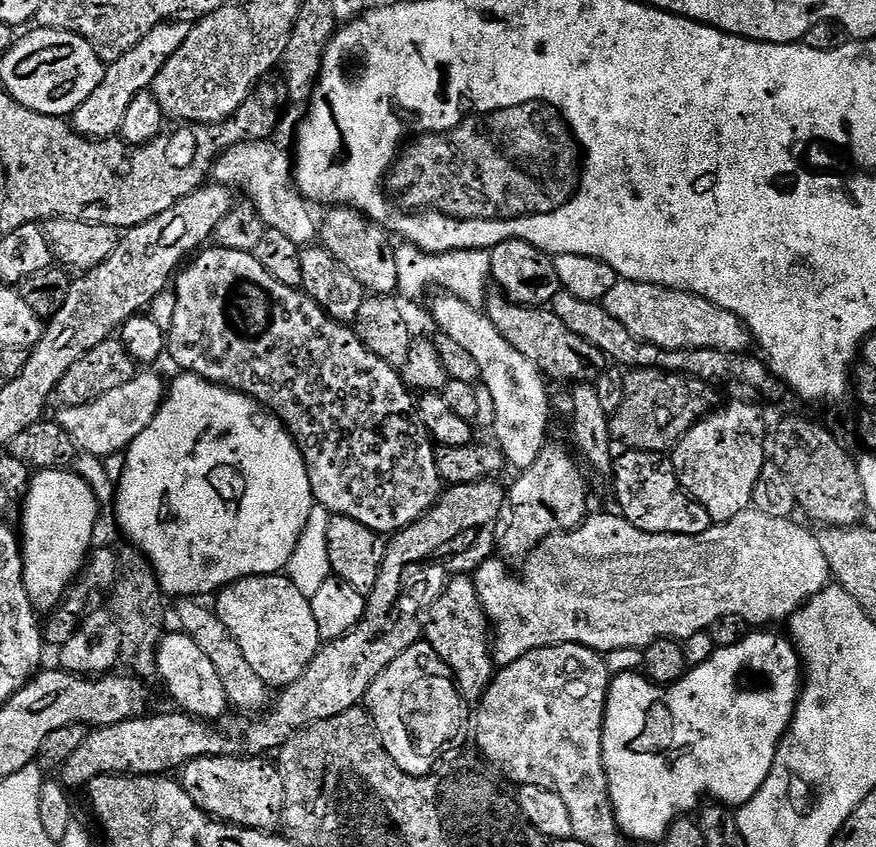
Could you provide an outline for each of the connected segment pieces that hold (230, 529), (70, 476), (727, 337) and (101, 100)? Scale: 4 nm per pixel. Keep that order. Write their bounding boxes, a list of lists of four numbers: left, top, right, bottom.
[[114,374,313,598],[22,468,102,610],[603,279,753,354],[70,22,190,138]]

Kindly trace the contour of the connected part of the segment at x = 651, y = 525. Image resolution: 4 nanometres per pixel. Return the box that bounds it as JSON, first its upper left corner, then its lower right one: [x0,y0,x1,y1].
[610,450,713,536]

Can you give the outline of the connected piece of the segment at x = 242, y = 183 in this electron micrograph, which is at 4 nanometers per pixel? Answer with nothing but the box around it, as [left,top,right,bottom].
[210,140,318,248]

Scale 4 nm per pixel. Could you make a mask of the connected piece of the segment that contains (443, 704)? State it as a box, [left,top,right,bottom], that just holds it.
[366,642,470,776]

